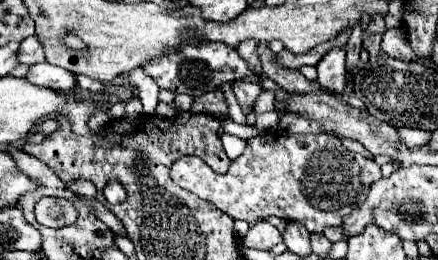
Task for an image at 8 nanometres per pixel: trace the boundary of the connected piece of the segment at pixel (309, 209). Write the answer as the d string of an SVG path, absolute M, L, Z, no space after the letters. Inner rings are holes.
M263 132L251 140L247 140L245 152L231 162L225 174L213 172L201 158L197 156L183 156L173 162L171 166L171 180L197 194L199 198L215 204L219 210L229 214L235 220L245 220L255 224L257 220L279 216L287 222L303 224L311 234L323 234L329 226L341 226L343 218L351 214L359 202L367 196L367 190L373 182L381 178L381 168L361 154L349 152L341 146L339 138L331 134L281 134L281 132Z

